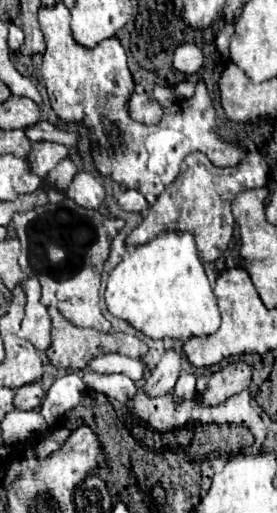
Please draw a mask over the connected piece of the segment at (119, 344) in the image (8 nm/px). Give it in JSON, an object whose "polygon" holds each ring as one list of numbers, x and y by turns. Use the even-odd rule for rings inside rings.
{"polygon":[[48,307,50,319,52,319,52,345,48,353,48,359,54,367,62,369,84,369,96,355,102,353,122,353,126,357,142,357,148,351,148,345,140,341,136,335,130,333,100,333,96,329,86,329,86,327,76,327,68,319,60,315,58,309]]}

